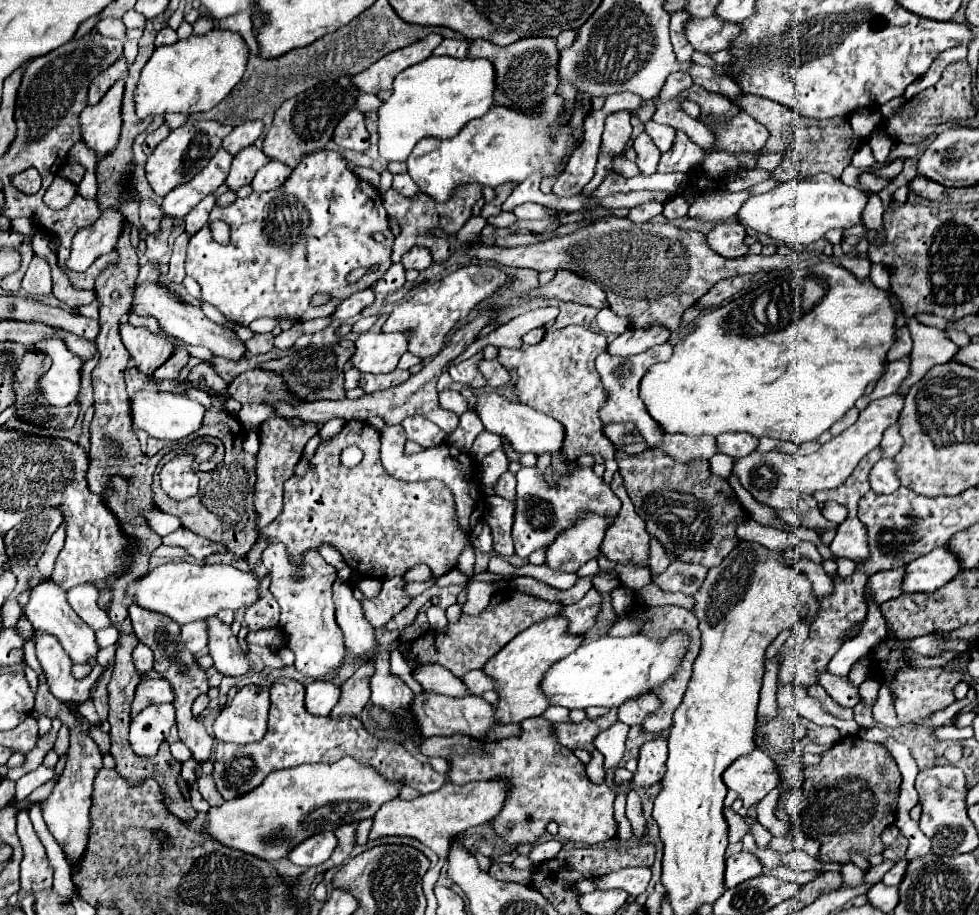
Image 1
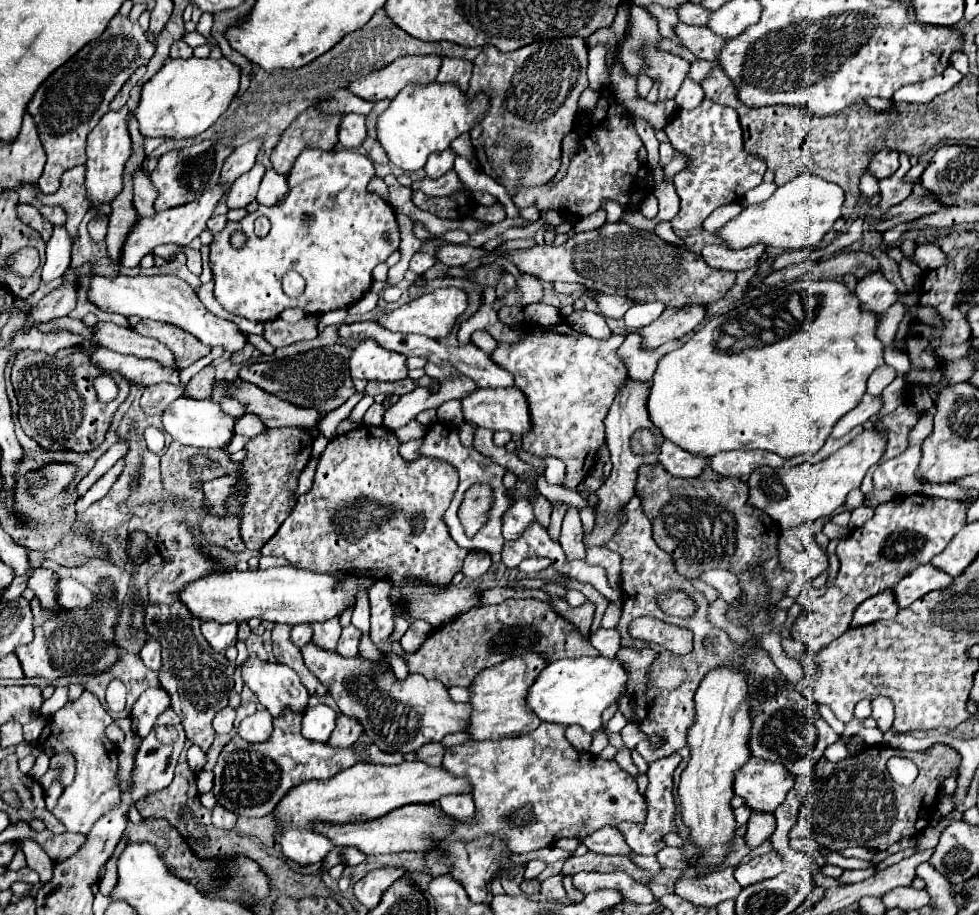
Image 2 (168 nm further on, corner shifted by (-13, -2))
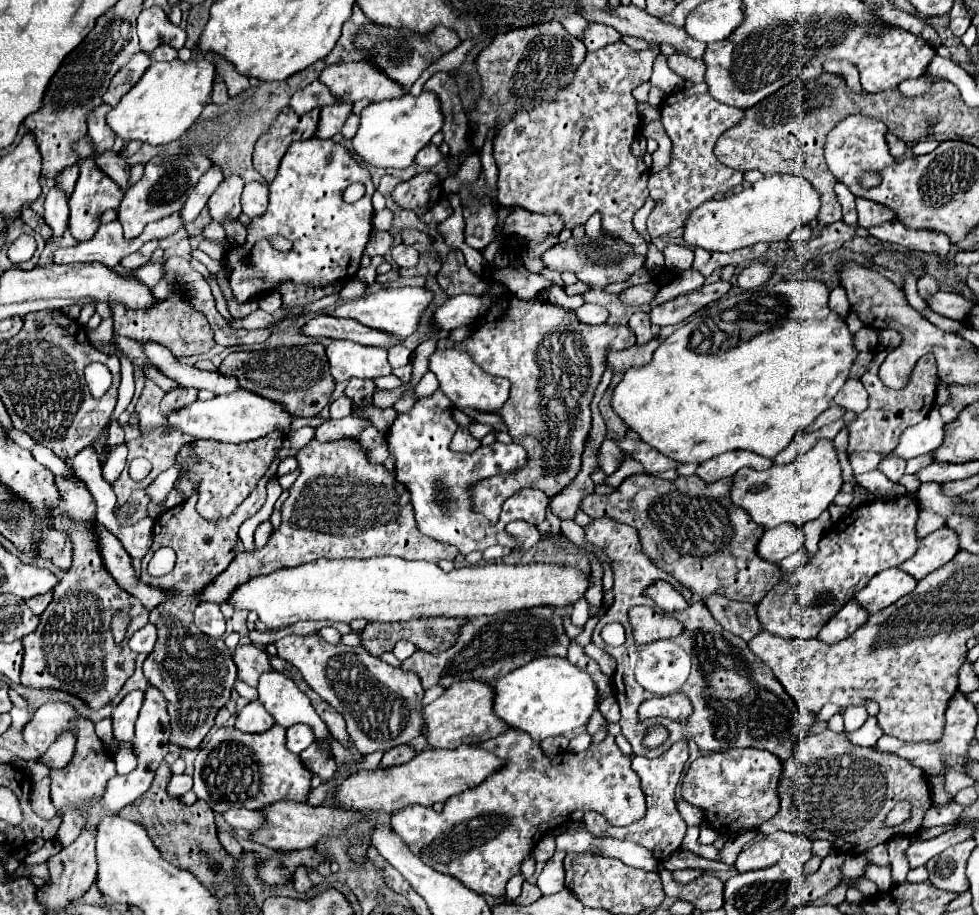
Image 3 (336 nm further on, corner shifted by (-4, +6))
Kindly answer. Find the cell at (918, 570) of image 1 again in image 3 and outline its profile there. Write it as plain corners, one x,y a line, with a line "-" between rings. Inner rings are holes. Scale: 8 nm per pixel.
898,568
882,570
882,574
876,574
868,582
868,586
864,586
854,596
854,602
858,602
858,606
862,606
872,614
894,604
898,598
910,594
914,586
916,586
916,580
910,578
908,574
902,574
902,570

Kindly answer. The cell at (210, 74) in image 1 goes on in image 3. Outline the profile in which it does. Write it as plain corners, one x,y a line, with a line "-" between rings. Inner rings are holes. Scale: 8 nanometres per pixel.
194,58
190,62
152,62
142,82
138,82
138,86
108,112
106,122
122,140
140,140
150,146
178,140
208,104
214,76
216,66
208,58

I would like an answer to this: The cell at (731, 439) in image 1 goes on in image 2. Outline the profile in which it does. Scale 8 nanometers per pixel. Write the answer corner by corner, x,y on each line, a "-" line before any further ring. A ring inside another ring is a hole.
727,450
711,458
711,468
725,476
751,474
755,468
763,464
781,468
785,464
785,458
781,458
775,452
767,452
767,450

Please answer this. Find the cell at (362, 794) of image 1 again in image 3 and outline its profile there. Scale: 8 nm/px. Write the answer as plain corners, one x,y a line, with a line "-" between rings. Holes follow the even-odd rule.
458,746
454,750
424,750
416,754
406,766
396,766
394,770
360,770
354,776
350,776
338,790
338,802
352,806
352,808
368,808
368,810
386,810
394,812
408,804
420,804
420,806
434,806
436,802
446,802
450,796
462,794
468,788
474,788
482,784
488,776
492,776
496,770
504,766
504,760
494,756
492,752
480,748
480,746

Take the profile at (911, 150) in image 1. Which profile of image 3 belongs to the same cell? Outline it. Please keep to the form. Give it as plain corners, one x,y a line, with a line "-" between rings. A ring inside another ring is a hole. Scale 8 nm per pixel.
856,198
856,210
858,210
858,220
862,228
870,228
870,226
878,226
884,224
888,220
894,220
894,212
884,208
882,204
864,200
864,198

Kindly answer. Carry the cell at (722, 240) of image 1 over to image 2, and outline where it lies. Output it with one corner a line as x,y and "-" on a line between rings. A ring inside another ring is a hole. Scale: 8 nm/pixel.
723,242
705,246
701,250
701,254
703,254
703,258
709,266
721,268
721,270
733,270
733,272
755,266
763,252
765,252
763,244
755,244
755,246
749,246
749,248
743,248
743,250
731,250

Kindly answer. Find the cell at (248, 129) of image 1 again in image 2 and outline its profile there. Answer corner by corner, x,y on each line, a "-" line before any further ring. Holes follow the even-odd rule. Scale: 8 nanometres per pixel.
253,138
253,140
249,140
247,144
235,148
233,154
231,154
231,156
225,160
225,164
223,164
221,180
223,180
227,186
231,186
243,172
251,170
253,164
255,164
257,154
259,154
259,150
261,150
261,146
263,146
263,138

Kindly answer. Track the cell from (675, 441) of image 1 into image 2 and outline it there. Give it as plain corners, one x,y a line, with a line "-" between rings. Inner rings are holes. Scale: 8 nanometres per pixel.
669,440
663,442
663,446
661,446
659,462
665,466
665,470
669,474
681,476
681,478
699,476
703,472
703,468
707,466
707,458
697,456
697,454
689,454
687,450
675,446

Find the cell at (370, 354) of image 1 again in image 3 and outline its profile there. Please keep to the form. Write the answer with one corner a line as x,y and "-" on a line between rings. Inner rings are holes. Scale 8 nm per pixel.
334,340
326,346
330,374
334,382
350,378
378,378
392,372
386,362
386,348
362,346
346,340

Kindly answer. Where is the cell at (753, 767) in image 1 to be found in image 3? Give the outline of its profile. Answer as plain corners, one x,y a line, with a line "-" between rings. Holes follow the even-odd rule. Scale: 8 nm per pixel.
730,748
724,752
710,752
696,758
690,764
682,784
682,798
704,812
704,818
706,818
704,822
708,828
716,830
722,836
734,838
738,832
756,830
762,822
770,820
770,816
778,812
780,800
778,800
776,788
778,788
780,774
782,774
782,762
774,754
758,750
758,748

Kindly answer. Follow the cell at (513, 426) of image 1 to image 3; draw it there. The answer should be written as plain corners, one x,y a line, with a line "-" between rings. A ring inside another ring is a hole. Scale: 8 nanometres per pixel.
446,348
446,350
436,350
428,358
428,368
436,374
442,392
454,402
454,406
468,406
472,410
484,410
492,412
504,406
508,392
510,392
510,382
506,378
496,378
486,374
466,350
460,348

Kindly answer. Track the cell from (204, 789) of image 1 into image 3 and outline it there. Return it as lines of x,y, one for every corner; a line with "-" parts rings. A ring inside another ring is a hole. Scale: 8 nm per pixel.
218,832
220,844
222,848
232,856
232,858
240,858
242,856
242,846
236,842
236,838
230,832

